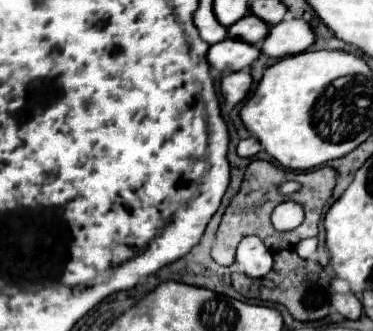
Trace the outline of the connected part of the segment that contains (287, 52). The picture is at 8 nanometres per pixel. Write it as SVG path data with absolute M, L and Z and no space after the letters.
M286 17L282 23L274 25L268 33L268 39L260 43L262 53L270 57L290 57L306 51L310 45L314 45L316 35L304 19L294 19Z

